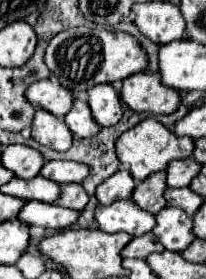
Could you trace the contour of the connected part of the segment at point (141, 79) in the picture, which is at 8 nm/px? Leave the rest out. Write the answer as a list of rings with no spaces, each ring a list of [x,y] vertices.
[[[147,71],[123,79],[121,99],[133,111],[151,115],[169,115],[181,103],[179,91],[163,87],[163,83],[159,83],[159,73]]]

